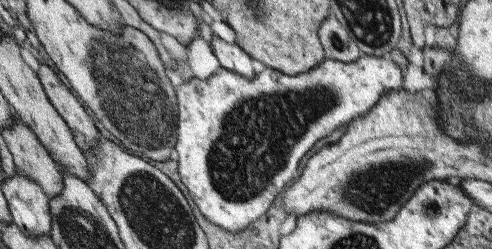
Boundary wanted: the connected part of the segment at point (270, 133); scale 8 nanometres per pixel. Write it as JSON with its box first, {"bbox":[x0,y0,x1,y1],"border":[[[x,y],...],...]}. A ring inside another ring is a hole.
{"bbox":[175,54,402,232],"border":[[[363,54],[350,63],[324,59],[310,71],[294,76],[267,67],[253,77],[243,77],[219,67],[204,80],[192,77],[186,83],[175,86],[178,99],[175,150],[180,182],[186,186],[191,202],[208,222],[228,232],[242,230],[246,224],[260,218],[270,208],[278,192],[299,176],[298,160],[316,141],[372,110],[378,99],[388,91],[400,89],[402,82],[402,72],[392,61]]]}

